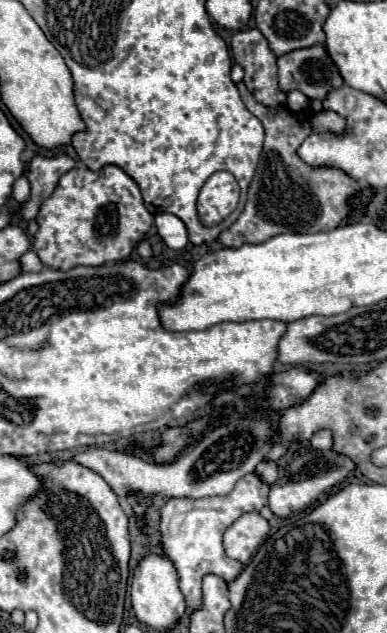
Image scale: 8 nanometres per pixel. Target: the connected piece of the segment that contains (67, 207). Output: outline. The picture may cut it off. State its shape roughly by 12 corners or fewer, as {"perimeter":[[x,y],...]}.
{"perimeter":[[118,166],[72,168],[38,212],[52,270],[126,260],[150,230]]}

